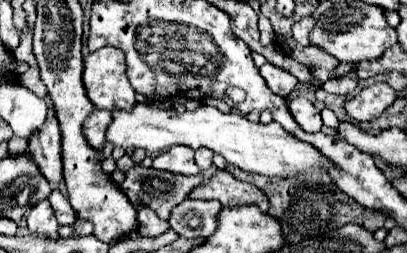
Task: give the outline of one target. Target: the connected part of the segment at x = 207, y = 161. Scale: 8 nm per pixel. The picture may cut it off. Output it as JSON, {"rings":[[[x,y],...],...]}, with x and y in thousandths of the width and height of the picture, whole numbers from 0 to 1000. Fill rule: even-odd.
{"rings":[[[489,585],[479,593],[479,648],[494,664],[494,672],[509,672],[518,648],[523,648],[523,601],[514,585]]]}

